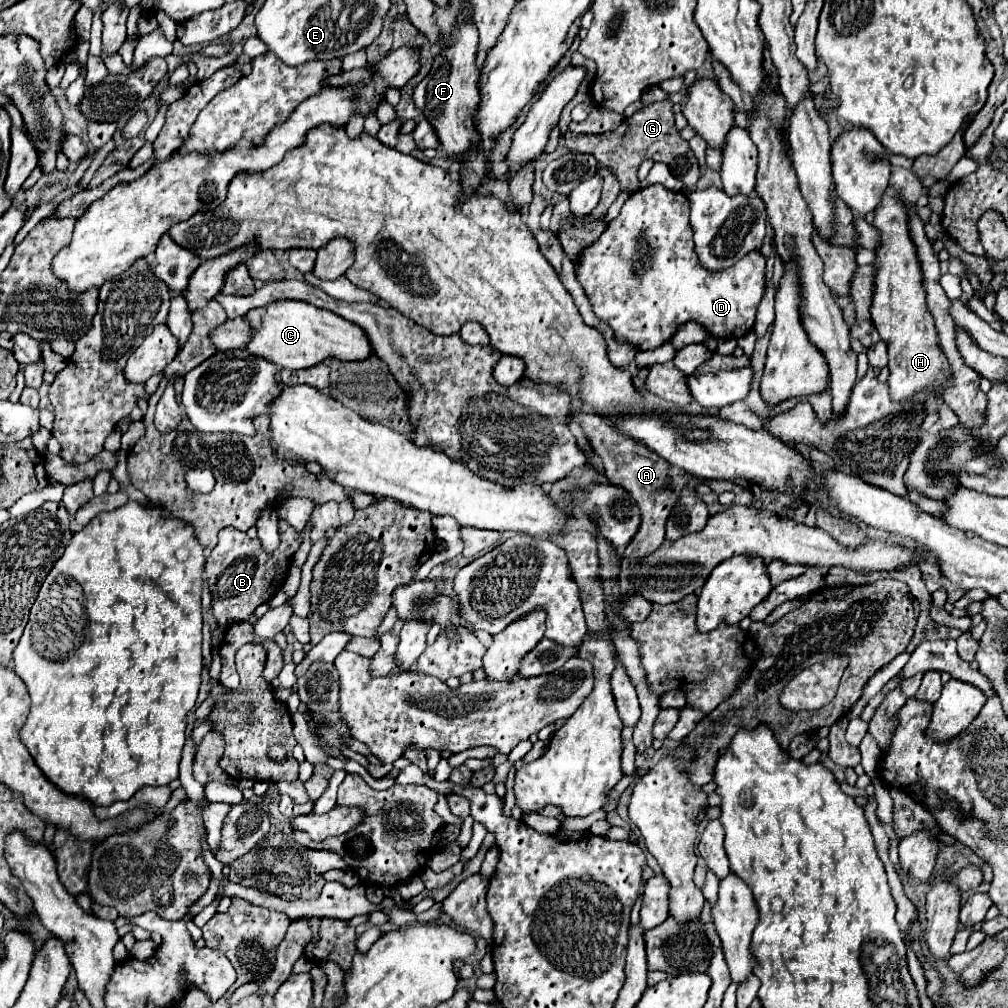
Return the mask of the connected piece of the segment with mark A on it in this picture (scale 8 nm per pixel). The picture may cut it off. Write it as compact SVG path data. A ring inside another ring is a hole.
M567 414L567 426L575 422L581 426L583 434L587 434L587 440L593 448L593 452L603 460L603 470L609 478L611 484L623 486L633 500L637 502L641 510L641 526L635 534L635 538L627 544L627 550L623 556L627 558L641 558L651 554L655 548L659 548L665 540L665 522L669 518L669 512L677 500L675 492L667 490L667 480L669 480L669 464L667 460L659 458L653 450L647 450L641 442L635 442L633 438L625 438L617 428L607 424L599 414Z

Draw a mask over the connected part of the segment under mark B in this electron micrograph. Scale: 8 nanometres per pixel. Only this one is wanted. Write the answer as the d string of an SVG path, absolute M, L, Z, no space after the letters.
M283 520L283 544L279 550L269 556L263 552L259 538L249 538L245 532L233 530L231 526L219 532L219 544L213 548L211 556L205 564L205 582L209 586L213 598L213 616L221 626L231 622L249 622L255 624L257 618L253 610L259 604L269 602L275 592L281 588L281 580L287 576L285 572L291 566L291 558L301 544L301 536Z

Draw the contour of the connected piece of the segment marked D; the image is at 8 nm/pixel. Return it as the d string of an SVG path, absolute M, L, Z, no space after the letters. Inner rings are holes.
M661 184L633 192L621 208L621 214L607 224L599 240L579 254L575 270L593 314L613 330L617 342L631 344L637 350L663 346L689 320L699 322L713 338L739 338L753 328L755 312L765 292L765 258L761 252L747 254L739 264L723 272L709 272L699 264L689 226L689 198L685 192L673 192Z

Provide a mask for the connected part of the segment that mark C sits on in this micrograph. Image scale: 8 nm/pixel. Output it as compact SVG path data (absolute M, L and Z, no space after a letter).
M275 300L267 308L253 308L245 314L251 326L251 340L247 342L247 352L265 358L281 368L299 370L315 366L327 358L339 360L365 360L371 354L371 344L367 334L353 322L339 318L327 310L319 310L307 302L299 300Z

